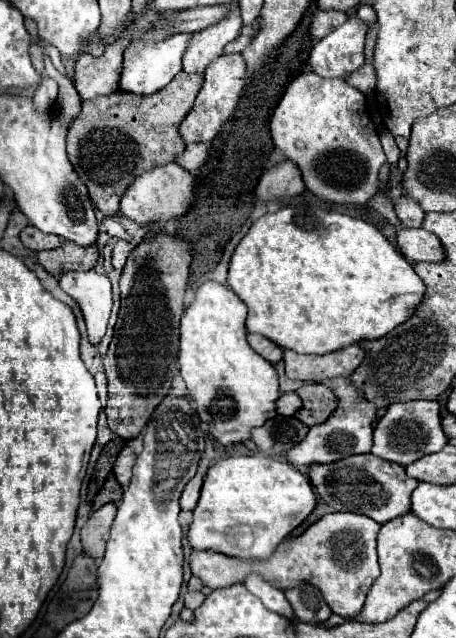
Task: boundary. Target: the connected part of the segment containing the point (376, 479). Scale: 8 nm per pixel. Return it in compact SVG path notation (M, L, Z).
M372 454L350 456L346 460L338 460L338 464L320 464L308 472L312 484L318 488L318 494L332 510L348 510L366 514L378 524L384 524L392 518L404 516L410 512L410 494L418 486L418 480L406 476L400 464L390 464L378 460Z

